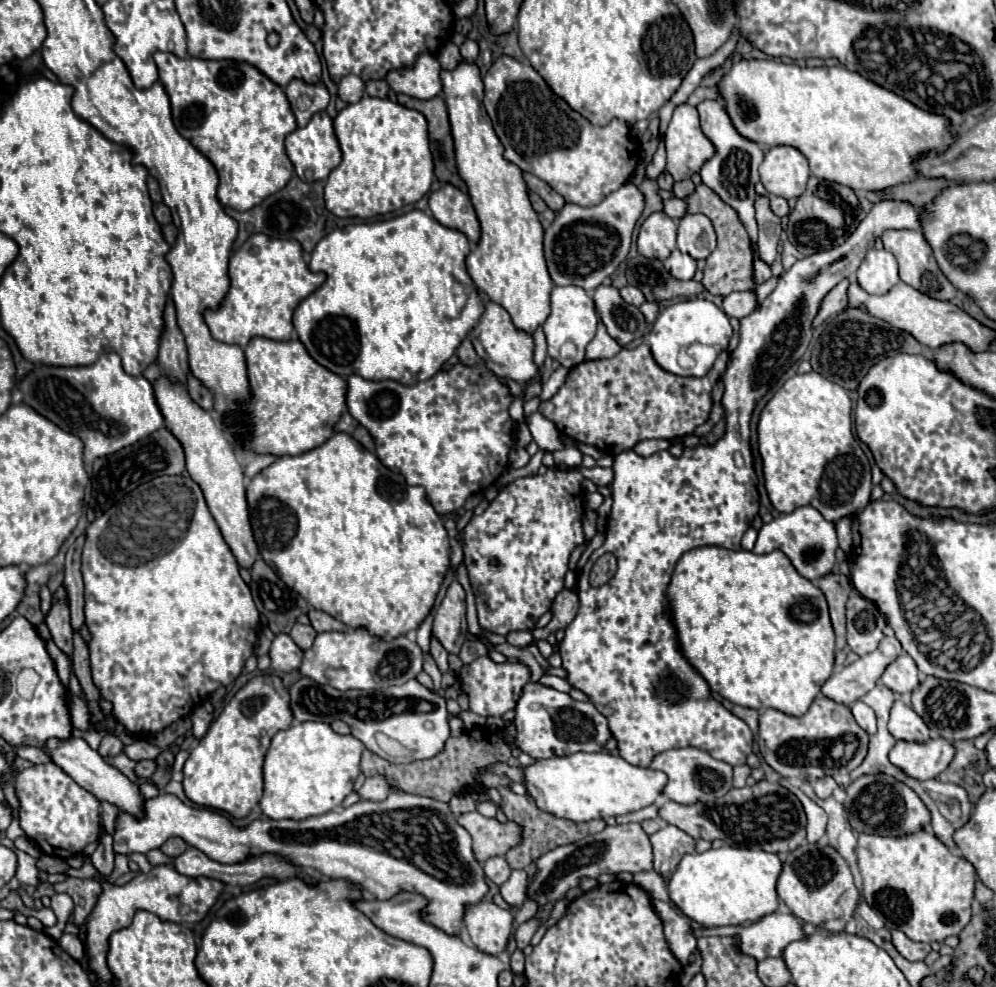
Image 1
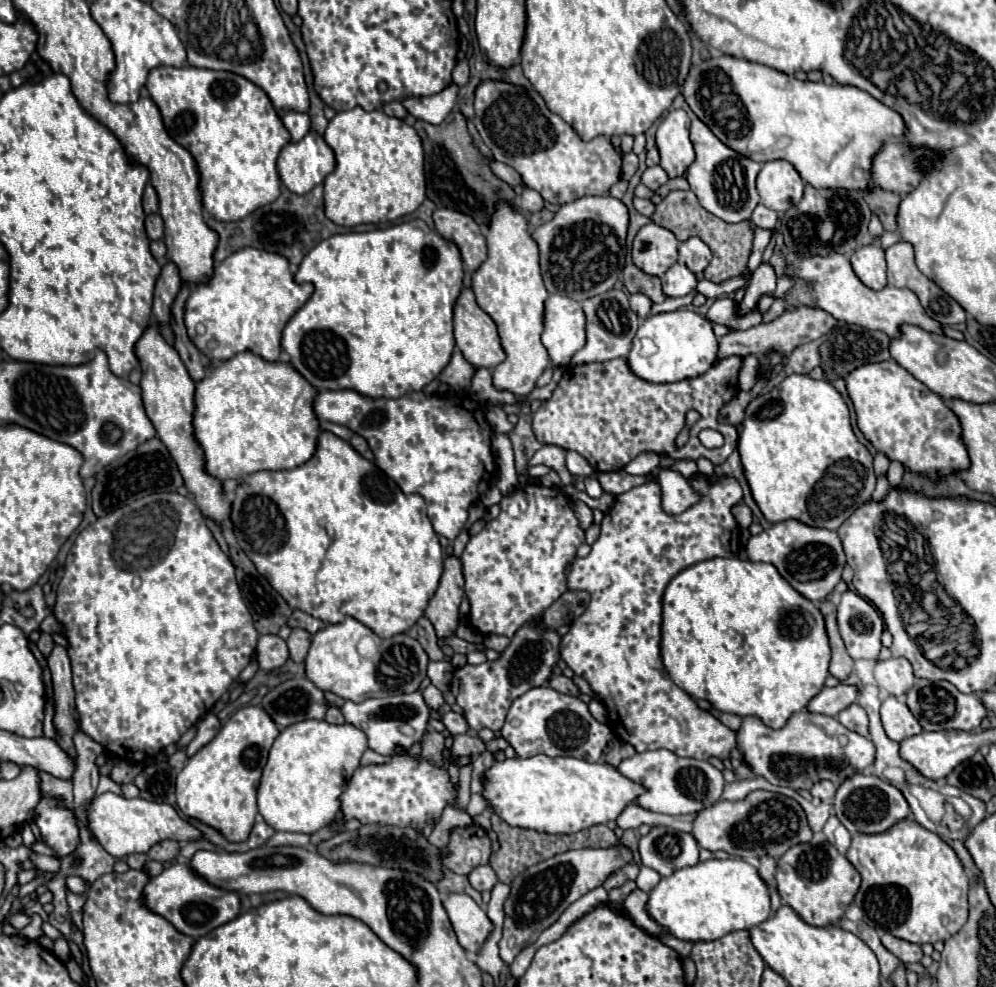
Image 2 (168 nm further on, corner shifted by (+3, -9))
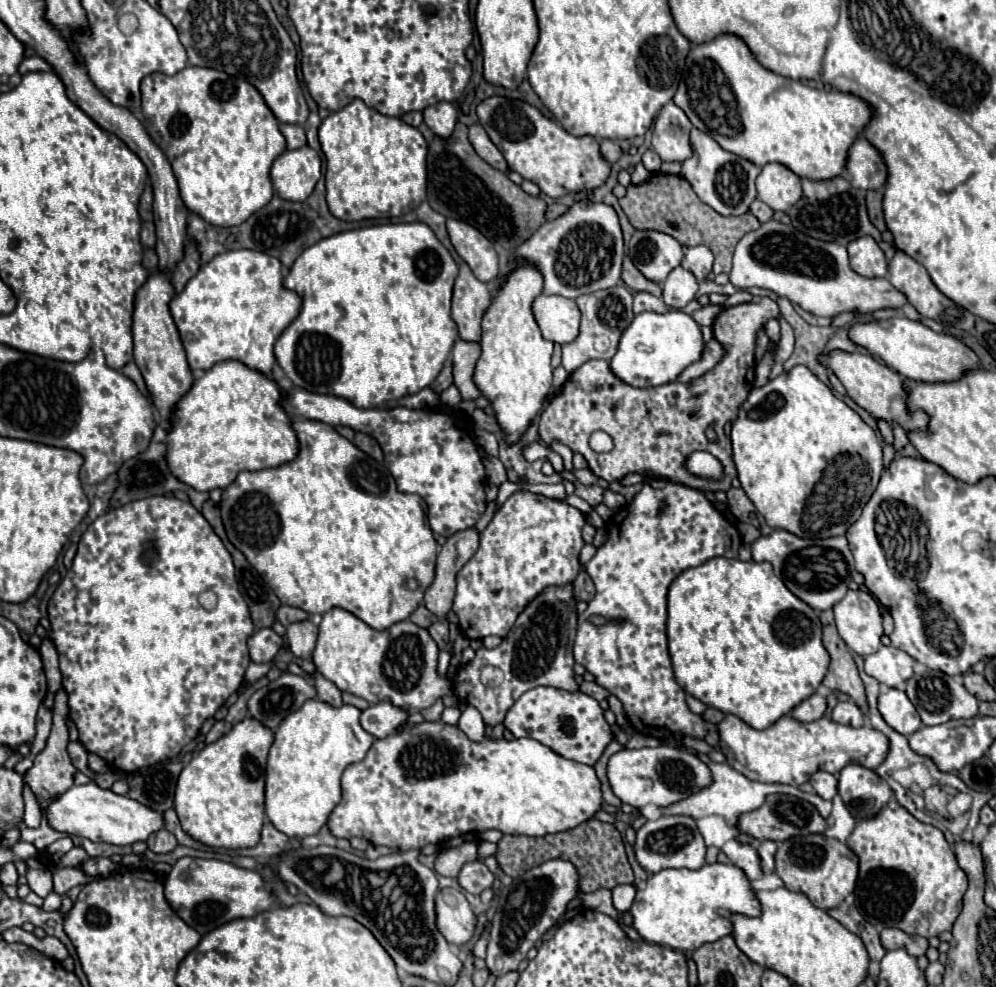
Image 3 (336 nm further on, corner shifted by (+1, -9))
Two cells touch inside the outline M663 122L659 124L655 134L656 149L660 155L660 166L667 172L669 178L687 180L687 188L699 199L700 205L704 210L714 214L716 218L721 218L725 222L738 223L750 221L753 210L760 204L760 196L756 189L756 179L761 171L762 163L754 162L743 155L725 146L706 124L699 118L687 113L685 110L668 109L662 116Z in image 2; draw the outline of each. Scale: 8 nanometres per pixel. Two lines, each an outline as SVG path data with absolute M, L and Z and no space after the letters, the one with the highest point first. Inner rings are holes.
M670 108L662 118L655 134L660 166L669 178L683 179L687 168L695 161L695 150L690 140L691 114L683 109Z
M691 115L690 140L695 150L695 161L687 168L683 180L691 193L699 199L704 210L721 218L725 222L738 223L750 221L753 210L760 204L760 196L756 189L756 179L761 171L762 163L754 162L725 146L706 124Z

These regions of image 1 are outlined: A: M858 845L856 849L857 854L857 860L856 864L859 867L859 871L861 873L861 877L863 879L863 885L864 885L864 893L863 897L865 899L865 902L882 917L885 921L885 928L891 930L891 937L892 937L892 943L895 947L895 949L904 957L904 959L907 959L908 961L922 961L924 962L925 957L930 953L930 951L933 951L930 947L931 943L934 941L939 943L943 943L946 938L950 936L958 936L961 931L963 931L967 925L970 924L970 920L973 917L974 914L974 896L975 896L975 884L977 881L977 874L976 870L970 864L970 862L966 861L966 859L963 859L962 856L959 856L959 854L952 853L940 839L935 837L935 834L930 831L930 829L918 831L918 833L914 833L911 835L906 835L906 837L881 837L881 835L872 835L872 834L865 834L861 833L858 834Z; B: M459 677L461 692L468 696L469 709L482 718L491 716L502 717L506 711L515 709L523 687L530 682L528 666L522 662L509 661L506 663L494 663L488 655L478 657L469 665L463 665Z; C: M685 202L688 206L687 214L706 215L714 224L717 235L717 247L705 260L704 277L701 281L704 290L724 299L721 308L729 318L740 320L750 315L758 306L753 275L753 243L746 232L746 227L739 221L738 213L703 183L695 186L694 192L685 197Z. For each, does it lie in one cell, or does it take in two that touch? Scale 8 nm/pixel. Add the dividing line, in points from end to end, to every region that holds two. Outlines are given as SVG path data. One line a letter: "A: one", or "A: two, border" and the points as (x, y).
A: two, border (891, 930), (901, 930), (912, 940), (928, 942), (930, 944)
B: one
C: two, border (754, 288), (733, 291), (723, 298)

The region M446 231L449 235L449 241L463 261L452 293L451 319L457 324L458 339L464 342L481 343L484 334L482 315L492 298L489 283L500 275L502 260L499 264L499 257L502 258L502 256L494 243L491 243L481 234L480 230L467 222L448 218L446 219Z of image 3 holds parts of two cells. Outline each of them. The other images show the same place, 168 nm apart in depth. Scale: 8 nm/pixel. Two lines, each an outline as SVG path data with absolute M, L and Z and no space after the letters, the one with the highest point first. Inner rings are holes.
M453 218L446 219L449 241L462 261L481 282L490 283L500 275L502 260L497 246L474 226Z
M461 263L452 293L451 319L457 324L458 339L481 343L484 334L482 315L489 306L492 291L481 282L469 265Z

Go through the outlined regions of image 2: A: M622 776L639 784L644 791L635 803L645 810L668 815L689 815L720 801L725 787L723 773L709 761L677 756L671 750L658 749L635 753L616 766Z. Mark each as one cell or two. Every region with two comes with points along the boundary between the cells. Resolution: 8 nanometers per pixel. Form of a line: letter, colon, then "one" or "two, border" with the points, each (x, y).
A: one

